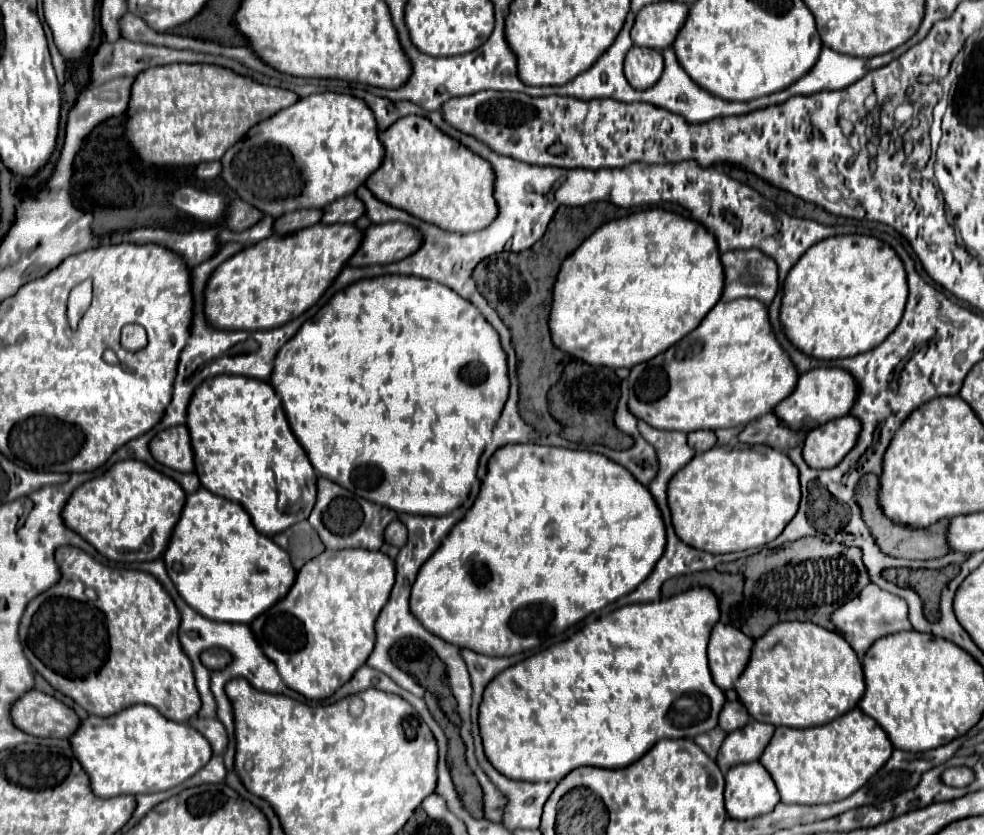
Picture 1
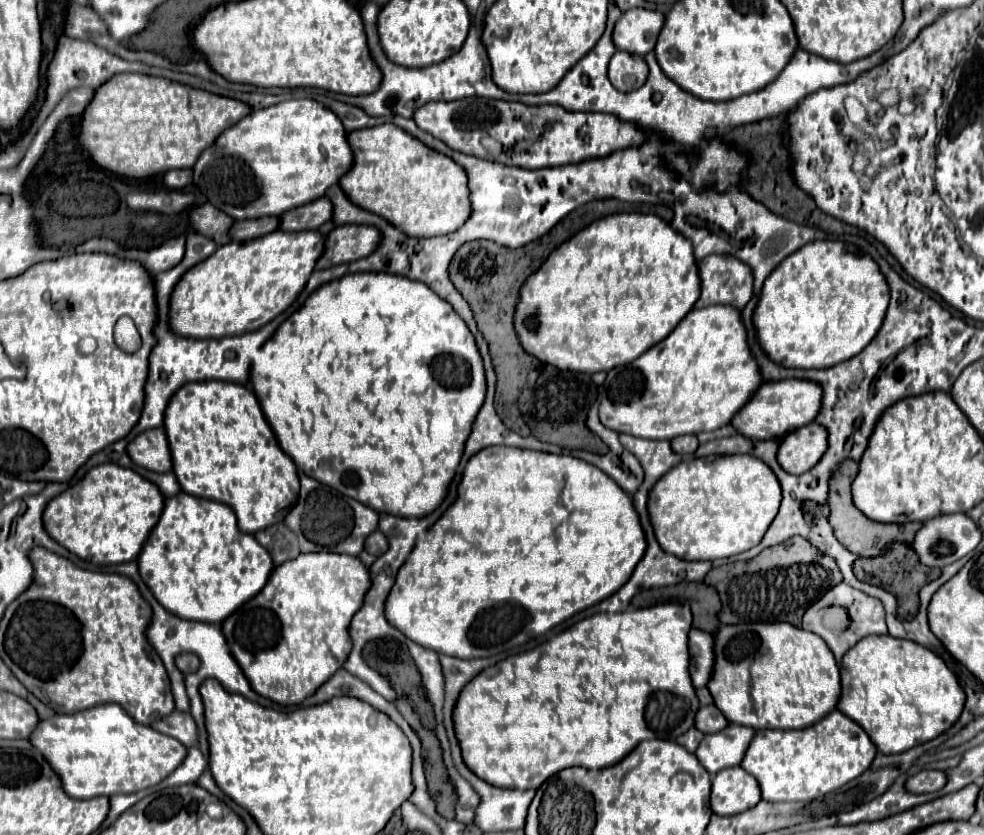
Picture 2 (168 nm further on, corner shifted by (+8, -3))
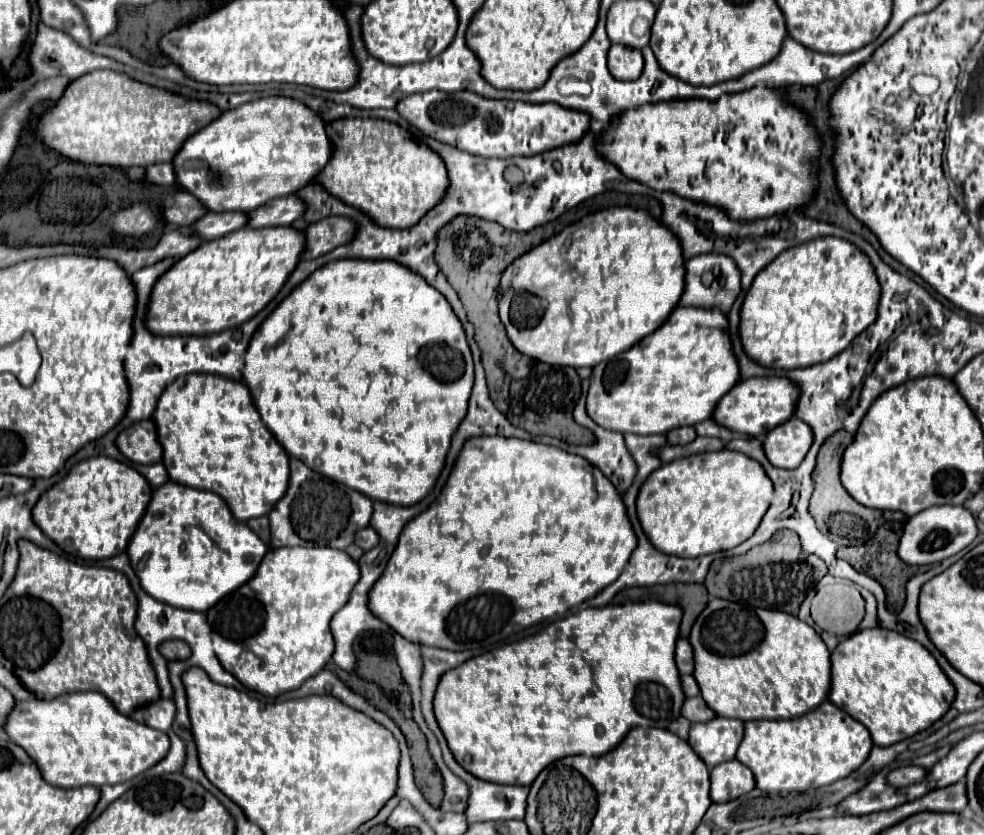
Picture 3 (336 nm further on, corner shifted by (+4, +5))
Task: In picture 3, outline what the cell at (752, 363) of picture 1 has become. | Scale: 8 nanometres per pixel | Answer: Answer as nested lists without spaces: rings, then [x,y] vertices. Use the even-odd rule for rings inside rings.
[[[674,308],[668,320],[616,358],[604,360],[592,368],[590,390],[586,398],[588,416],[602,428],[632,434],[666,434],[672,428],[694,426],[708,420],[718,400],[740,380],[738,362],[732,354],[728,318],[720,310]]]

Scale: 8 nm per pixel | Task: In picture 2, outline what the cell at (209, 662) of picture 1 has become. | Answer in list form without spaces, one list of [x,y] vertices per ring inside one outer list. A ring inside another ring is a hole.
[[[180,654],[180,656],[176,656],[176,666],[184,674],[192,674],[200,668],[200,658],[196,654]]]

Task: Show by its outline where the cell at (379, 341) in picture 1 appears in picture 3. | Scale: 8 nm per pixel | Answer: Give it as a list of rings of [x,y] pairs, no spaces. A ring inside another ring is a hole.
[[[332,260],[300,282],[260,324],[260,330],[256,330],[252,342],[248,344],[242,378],[264,424],[288,456],[300,458],[310,470],[316,470],[318,474],[324,474],[326,478],[332,478],[334,482],[340,482],[352,490],[358,490],[372,500],[410,506],[432,490],[436,478],[442,472],[452,434],[456,432],[456,426],[462,422],[468,408],[468,398],[474,384],[474,364],[460,320],[452,312],[446,298],[436,288],[428,286],[420,274],[388,260]]]

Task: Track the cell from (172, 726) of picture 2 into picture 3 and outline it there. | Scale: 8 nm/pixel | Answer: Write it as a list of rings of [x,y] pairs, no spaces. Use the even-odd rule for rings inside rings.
[[[158,698],[156,702],[148,704],[148,706],[142,706],[140,710],[136,710],[130,718],[136,720],[136,722],[142,722],[146,726],[152,726],[156,730],[170,730],[172,726],[172,720],[174,720],[174,714],[176,714],[176,708],[174,708],[174,702],[172,700],[164,700],[164,698]]]

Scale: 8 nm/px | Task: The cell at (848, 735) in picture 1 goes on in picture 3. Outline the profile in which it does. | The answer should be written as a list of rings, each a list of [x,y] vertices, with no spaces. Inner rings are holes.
[[[822,702],[818,708],[812,712],[794,718],[794,720],[754,720],[754,722],[744,722],[744,738],[738,746],[736,760],[740,760],[744,766],[748,766],[754,774],[756,786],[764,792],[804,792],[810,786],[820,788],[828,786],[856,768],[868,758],[872,750],[872,738],[868,730],[856,722],[852,716],[848,716],[844,710],[834,706],[832,702]]]

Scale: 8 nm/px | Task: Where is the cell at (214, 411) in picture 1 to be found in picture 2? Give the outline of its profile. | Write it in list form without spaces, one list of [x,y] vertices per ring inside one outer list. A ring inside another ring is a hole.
[[[222,380],[184,384],[166,408],[164,428],[182,490],[228,504],[242,532],[254,534],[282,522],[296,504],[300,492],[296,464],[280,450],[258,398],[246,386]]]

